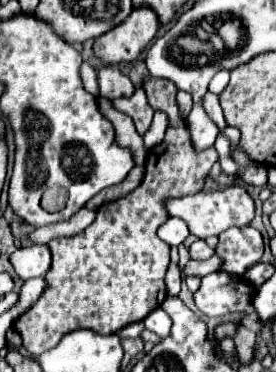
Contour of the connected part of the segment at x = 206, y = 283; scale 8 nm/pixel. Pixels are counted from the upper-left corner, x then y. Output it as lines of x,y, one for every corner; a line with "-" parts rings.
216,271
202,277
194,301
204,315
222,317
226,313
252,313
252,295
254,289
244,279
232,281
224,273

